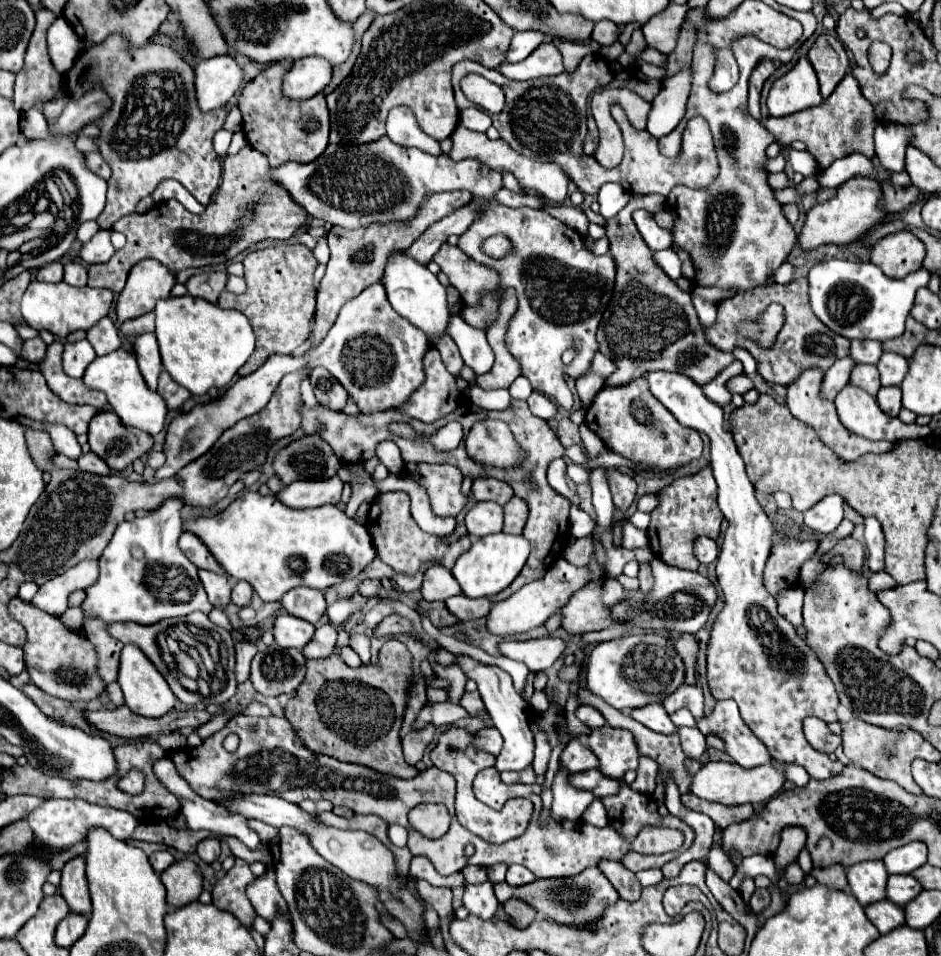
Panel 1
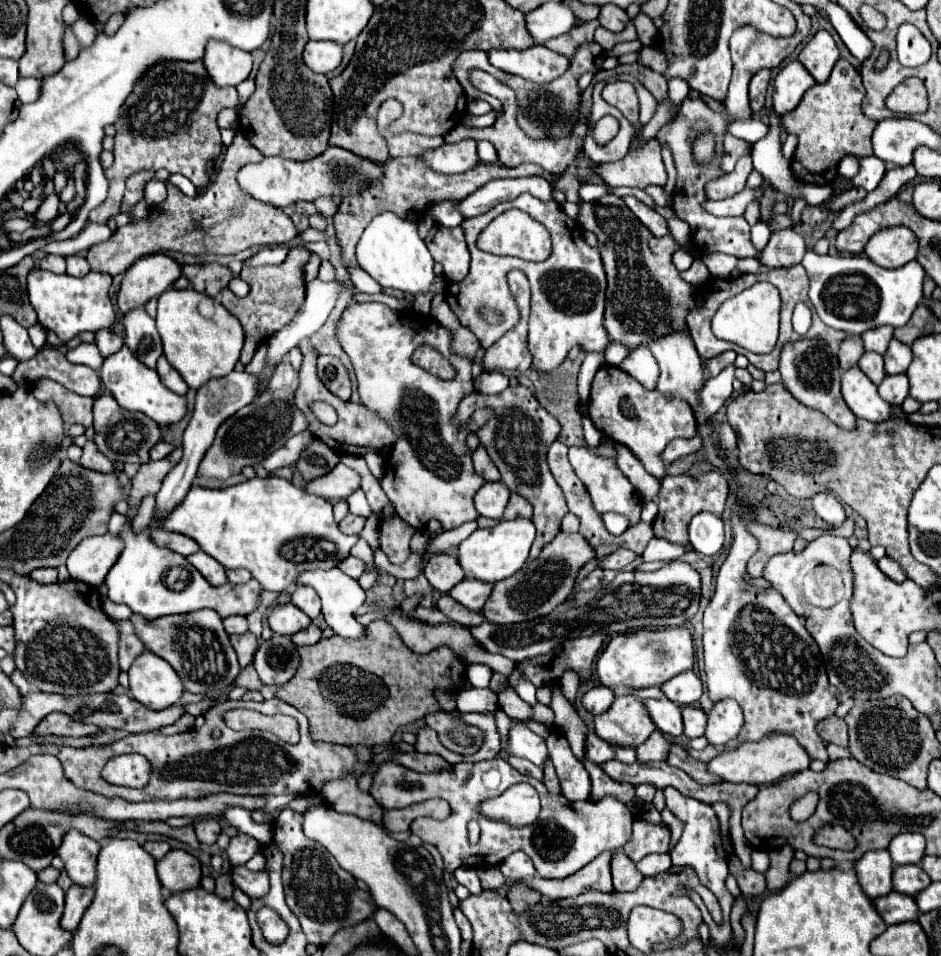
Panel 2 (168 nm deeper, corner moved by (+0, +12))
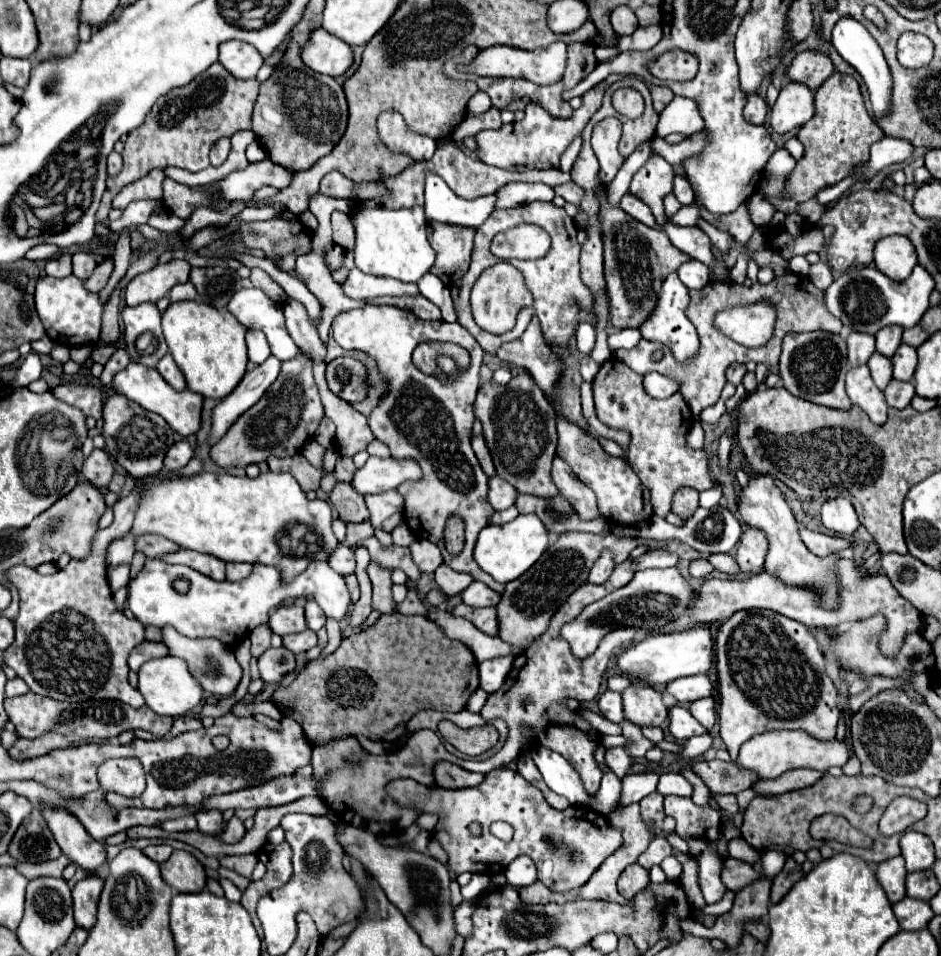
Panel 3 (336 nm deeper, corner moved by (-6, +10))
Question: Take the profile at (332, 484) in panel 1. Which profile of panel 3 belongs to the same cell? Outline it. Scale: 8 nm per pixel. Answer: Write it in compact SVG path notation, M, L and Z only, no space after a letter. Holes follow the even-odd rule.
M370 457L366 465L354 473L352 487L360 495L368 495L396 489L398 485L416 479L422 479L422 469L418 467L418 463L414 463L414 459Z

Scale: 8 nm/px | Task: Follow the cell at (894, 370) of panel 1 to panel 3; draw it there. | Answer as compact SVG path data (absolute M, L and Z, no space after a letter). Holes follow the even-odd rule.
M902 343L892 357L892 363L894 363L894 379L910 381L916 371L916 349Z

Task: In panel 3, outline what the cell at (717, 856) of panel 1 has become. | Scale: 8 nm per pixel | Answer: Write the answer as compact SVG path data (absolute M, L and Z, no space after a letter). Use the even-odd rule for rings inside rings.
M716 795L714 797L718 801L718 807L728 811L728 813L738 813L738 803L736 803L736 797L734 795Z

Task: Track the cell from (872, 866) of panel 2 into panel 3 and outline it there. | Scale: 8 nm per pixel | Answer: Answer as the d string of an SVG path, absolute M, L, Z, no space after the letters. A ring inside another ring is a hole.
M894 857L886 863L880 863L876 869L876 877L878 883L882 885L882 889L886 891L890 903L898 903L906 897L906 867L904 867L904 859L902 857Z

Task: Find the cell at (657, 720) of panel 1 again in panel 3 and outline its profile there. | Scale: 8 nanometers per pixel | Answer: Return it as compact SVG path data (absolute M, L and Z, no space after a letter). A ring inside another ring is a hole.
M672 707L670 709L670 733L678 741L686 741L694 735L704 735L706 729L692 717L692 713L684 707Z

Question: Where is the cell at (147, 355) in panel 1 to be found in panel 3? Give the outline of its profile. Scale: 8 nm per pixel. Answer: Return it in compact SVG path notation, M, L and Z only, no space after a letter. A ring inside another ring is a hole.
M154 303L122 309L126 353L132 361L144 363L146 367L156 367L168 353L168 345L160 329L160 317L162 313Z

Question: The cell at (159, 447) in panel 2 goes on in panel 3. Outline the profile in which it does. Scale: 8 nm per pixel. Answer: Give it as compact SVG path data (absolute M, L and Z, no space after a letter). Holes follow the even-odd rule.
M182 439L178 443L174 443L170 447L170 451L166 453L166 459L164 459L164 467L170 469L170 471L176 471L176 469L182 469L188 465L188 461L194 457L194 447Z

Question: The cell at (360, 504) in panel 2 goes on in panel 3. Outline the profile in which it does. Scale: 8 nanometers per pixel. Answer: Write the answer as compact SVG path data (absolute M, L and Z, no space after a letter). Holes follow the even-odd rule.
M396 489L380 493L380 495L366 495L364 497L368 509L370 509L370 523L376 529L376 535L384 535L384 531L380 531L380 525L384 519L388 519L394 513L400 513L402 503L400 503L400 495Z

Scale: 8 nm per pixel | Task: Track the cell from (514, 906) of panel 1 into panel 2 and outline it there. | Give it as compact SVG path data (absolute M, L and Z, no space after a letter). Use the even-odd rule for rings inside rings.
M512 883L508 889L508 901L514 913L524 913L526 909L540 901L540 893L530 889L526 883Z

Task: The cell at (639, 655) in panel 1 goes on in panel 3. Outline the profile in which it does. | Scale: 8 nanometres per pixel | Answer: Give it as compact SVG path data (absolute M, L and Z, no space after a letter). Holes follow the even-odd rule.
M694 627L680 633L654 633L648 639L640 641L638 645L624 651L618 659L618 667L628 673L632 679L640 679L656 689L664 687L666 683L688 677L708 673L714 661L714 639L708 629Z

